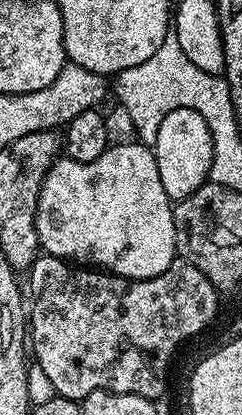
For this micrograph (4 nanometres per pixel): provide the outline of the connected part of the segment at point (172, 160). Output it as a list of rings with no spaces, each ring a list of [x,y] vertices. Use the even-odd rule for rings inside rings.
[[[177,108],[167,113],[161,120],[152,150],[165,192],[173,202],[189,198],[208,181],[215,149],[208,124],[199,112],[191,108]]]

